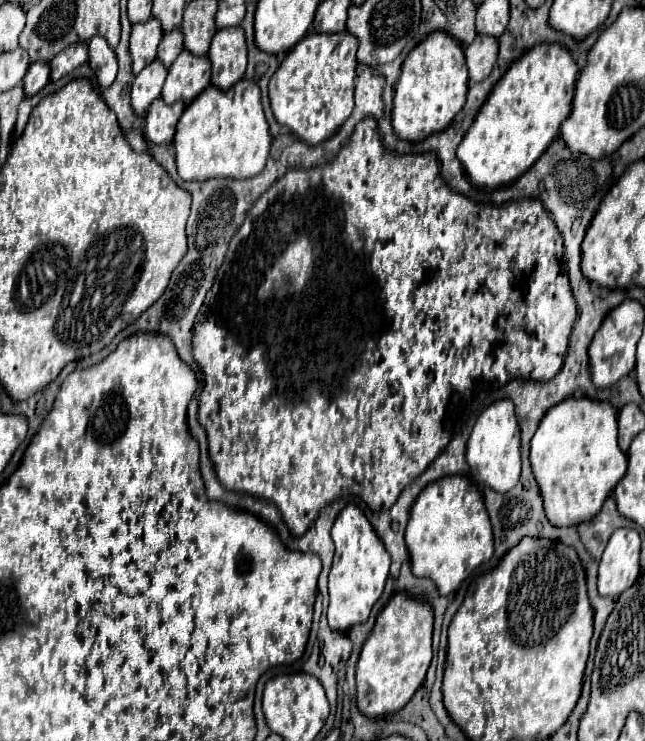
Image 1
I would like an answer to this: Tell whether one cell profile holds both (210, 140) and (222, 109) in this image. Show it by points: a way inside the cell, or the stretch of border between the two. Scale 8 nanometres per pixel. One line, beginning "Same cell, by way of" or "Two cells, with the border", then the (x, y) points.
Same cell, by way of (223, 137)

